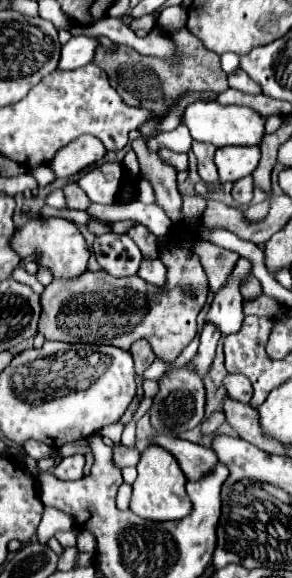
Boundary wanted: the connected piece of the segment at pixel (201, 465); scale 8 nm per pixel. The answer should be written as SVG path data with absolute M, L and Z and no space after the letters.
M161 434L161 436L153 438L153 442L163 446L165 450L169 450L177 458L187 480L199 480L199 478L207 476L209 472L215 470L215 466L219 462L217 454L211 448L205 448L205 446L189 442L189 440Z

